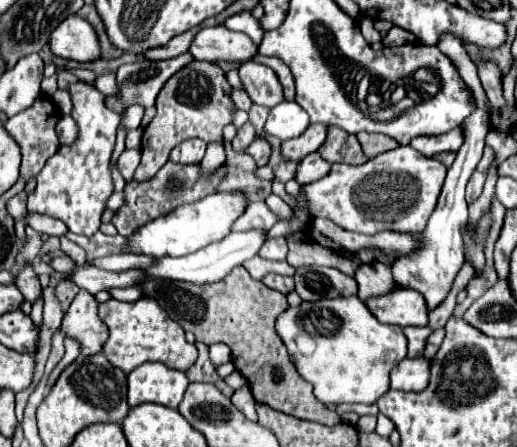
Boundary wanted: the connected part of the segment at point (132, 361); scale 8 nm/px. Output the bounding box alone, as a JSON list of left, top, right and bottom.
[100,297,198,373]

